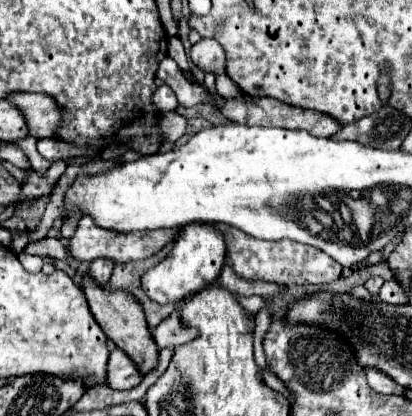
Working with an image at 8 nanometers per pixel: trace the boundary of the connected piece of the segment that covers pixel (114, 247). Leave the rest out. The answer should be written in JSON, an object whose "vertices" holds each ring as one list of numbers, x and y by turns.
{"vertices":[[90,216,80,218,78,228,74,232,74,236,68,242,68,250,72,254,74,260,78,262,92,262,96,258,108,258,114,264,120,262,132,262,132,260,144,260,150,258,152,254,156,254,164,244,172,242,176,238,178,230,150,230,150,232,132,232,132,234,120,234,120,232,112,232,112,230,104,230,100,226,94,224,94,220]]}

